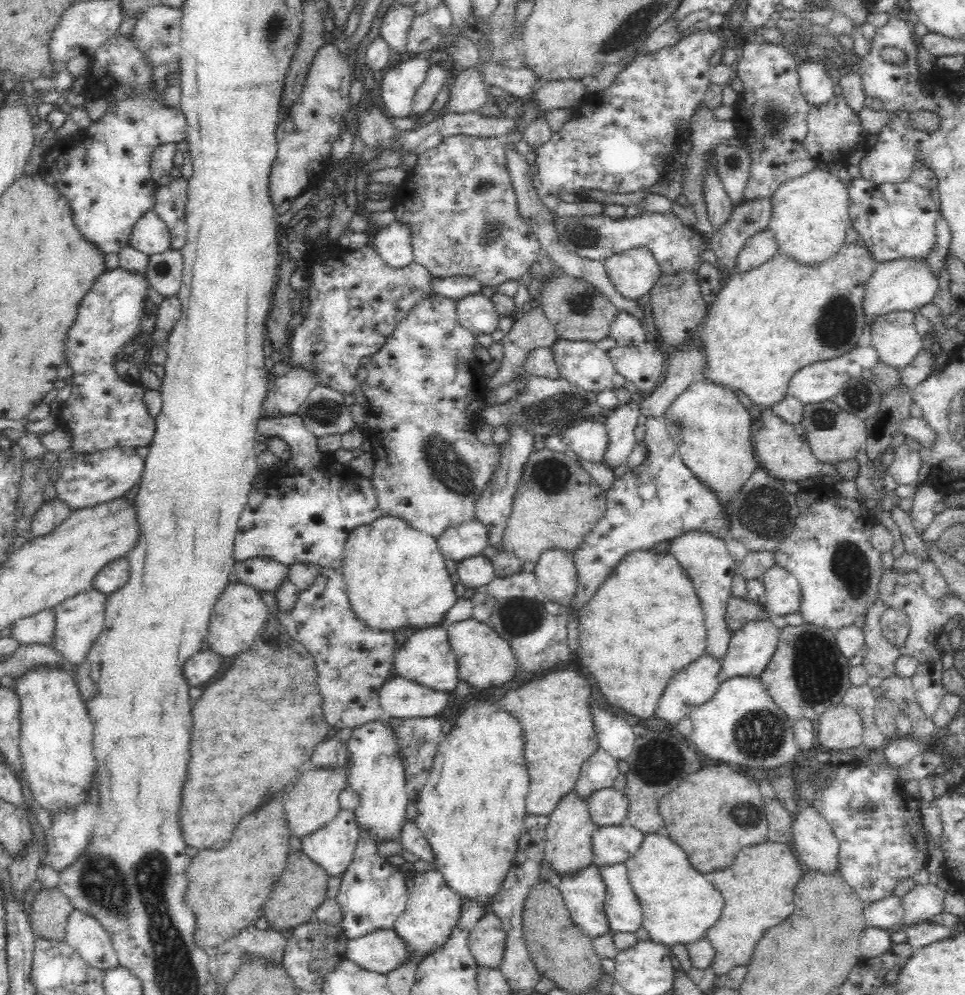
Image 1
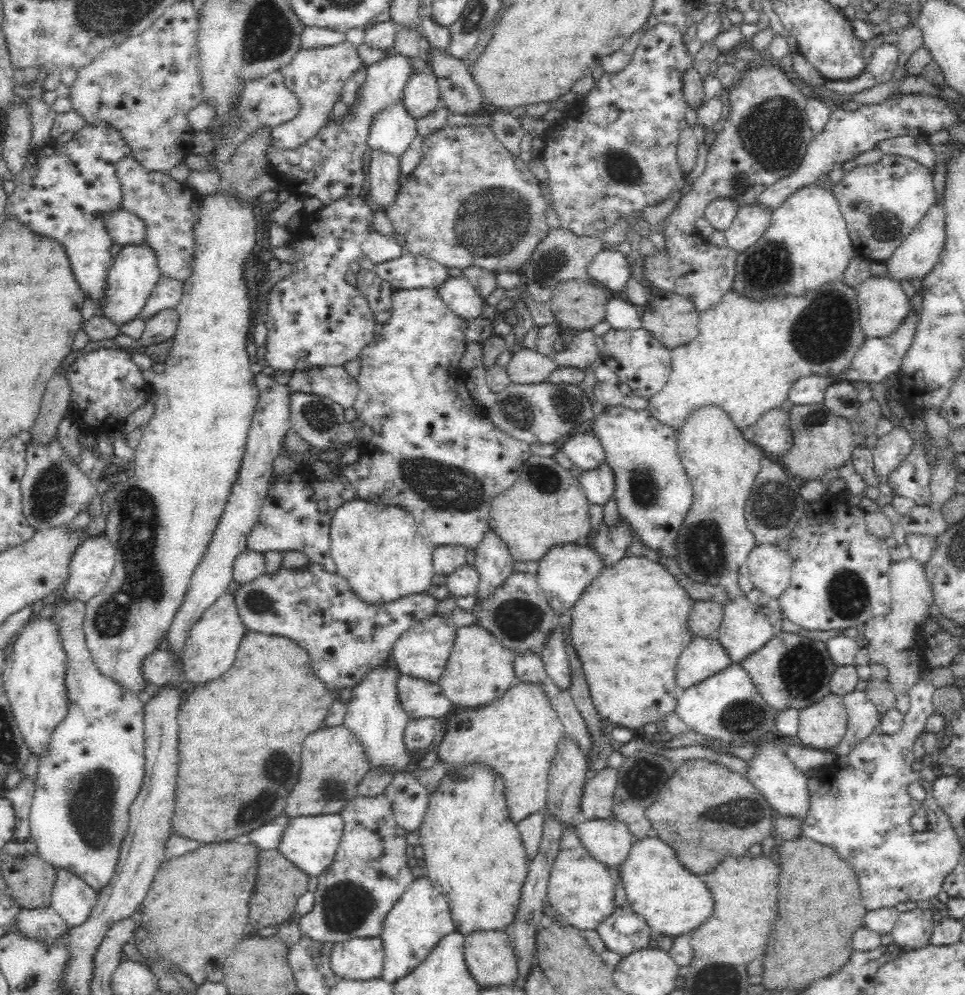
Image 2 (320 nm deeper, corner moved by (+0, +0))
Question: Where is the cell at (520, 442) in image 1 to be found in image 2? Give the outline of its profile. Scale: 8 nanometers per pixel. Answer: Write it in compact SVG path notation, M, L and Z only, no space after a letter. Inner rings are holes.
M491 529L490 532L486 532L486 536L475 548L475 552L473 567L478 573L479 582L474 597L476 603L483 603L514 572L515 560L504 541Z

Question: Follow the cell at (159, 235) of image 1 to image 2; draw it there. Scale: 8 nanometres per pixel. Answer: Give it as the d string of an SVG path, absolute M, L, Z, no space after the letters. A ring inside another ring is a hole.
M118 208L118 210L110 212L108 216L100 214L100 219L102 219L102 225L112 242L120 246L142 244L146 241L144 222L127 210Z

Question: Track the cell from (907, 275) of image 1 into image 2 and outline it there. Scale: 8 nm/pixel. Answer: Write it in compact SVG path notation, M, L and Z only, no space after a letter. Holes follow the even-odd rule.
M944 198L942 202L935 202L926 210L926 214L920 218L920 222L914 226L912 232L902 241L902 244L894 251L894 254L885 263L888 267L889 276L896 280L909 280L914 283L919 281L932 270L932 266L938 262L942 250L945 246L945 220L946 209Z

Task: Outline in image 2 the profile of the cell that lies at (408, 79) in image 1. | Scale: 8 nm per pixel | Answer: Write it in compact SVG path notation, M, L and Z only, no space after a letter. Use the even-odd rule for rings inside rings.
M400 100L374 117L367 145L400 159L416 135L416 119L408 114Z

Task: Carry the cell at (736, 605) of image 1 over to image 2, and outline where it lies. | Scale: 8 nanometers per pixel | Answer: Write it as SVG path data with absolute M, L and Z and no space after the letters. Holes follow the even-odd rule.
M695 600L688 614L688 630L694 637L713 637L722 621L722 603Z

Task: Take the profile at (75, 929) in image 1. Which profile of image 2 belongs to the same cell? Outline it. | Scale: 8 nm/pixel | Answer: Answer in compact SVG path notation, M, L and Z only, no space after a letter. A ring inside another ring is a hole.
M56 869L56 883L51 893L51 906L71 929L84 923L97 900L97 893L82 878L66 869Z

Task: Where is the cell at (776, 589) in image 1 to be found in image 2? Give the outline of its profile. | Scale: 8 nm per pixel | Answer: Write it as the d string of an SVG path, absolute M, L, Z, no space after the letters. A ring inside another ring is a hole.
M758 545L747 556L747 567L755 588L778 598L790 584L793 558L776 545Z

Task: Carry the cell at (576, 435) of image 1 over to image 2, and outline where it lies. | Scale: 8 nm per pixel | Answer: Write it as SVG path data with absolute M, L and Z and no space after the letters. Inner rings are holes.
M572 434L559 446L573 467L581 471L594 470L605 464L605 450L594 434Z

